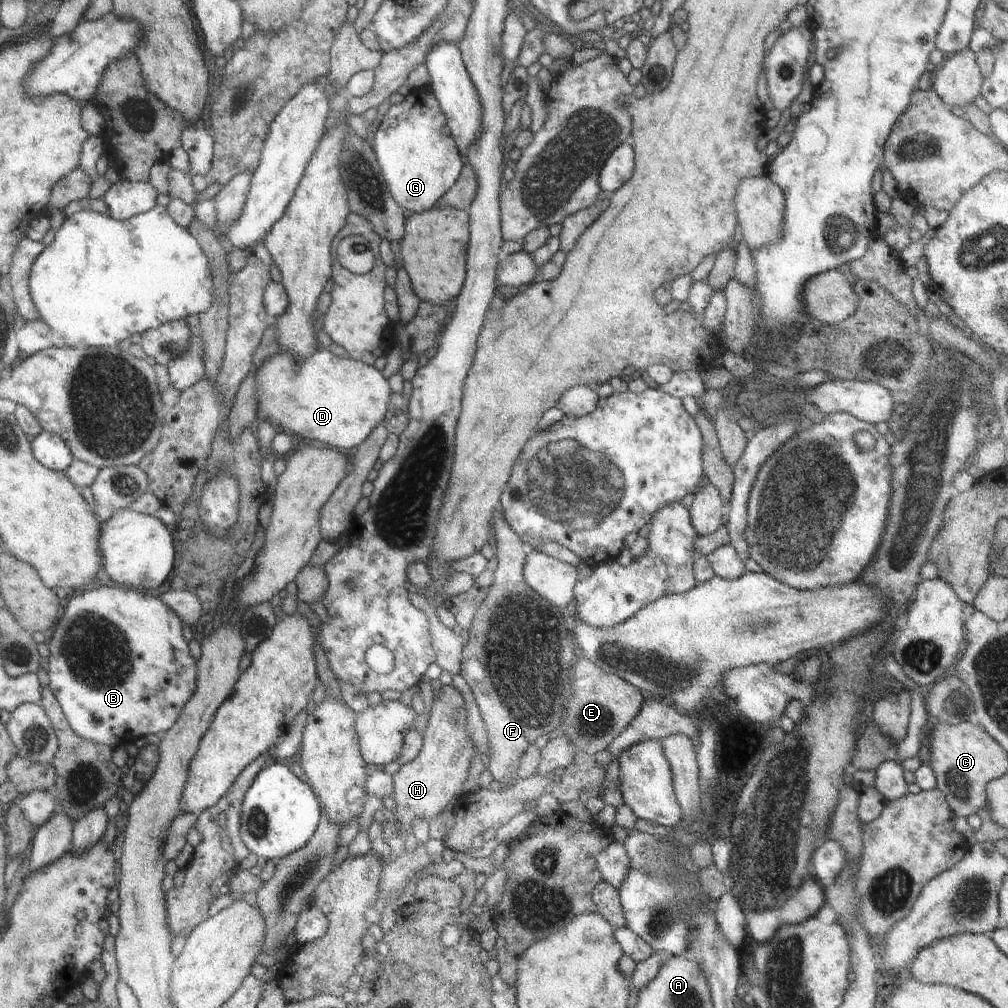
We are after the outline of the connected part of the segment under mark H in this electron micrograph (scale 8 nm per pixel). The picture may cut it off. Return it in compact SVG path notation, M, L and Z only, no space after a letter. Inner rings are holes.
M443 685L436 692L427 715L428 723L420 752L412 762L400 766L391 776L396 807L387 814L389 821L394 824L393 833L402 840L413 833L416 821L426 821L429 824L435 818L440 818L448 806L457 805L465 796L464 784L468 780L471 758L478 755L466 730L466 712L458 689L452 685Z

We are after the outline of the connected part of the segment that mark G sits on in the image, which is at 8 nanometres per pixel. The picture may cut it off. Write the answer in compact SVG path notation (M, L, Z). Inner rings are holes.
M420 92L415 96L405 98L402 102L391 106L372 142L379 167L392 198L404 209L414 213L422 213L435 207L435 204L456 184L462 170L461 154L458 154L454 136L447 125L447 115L439 106L439 101L432 92Z

